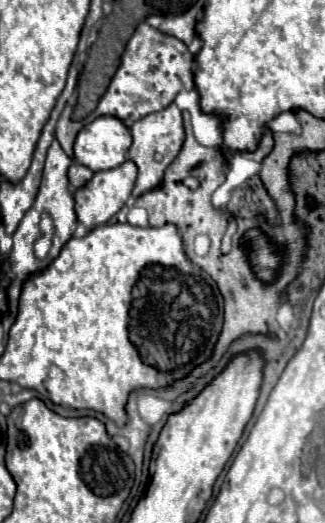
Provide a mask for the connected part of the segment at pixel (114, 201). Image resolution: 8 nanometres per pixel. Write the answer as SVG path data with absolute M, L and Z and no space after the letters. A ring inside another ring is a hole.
M125 161L115 169L95 173L93 179L81 189L83 193L75 193L79 223L83 223L87 229L107 223L129 199L135 179L137 165L133 161Z

